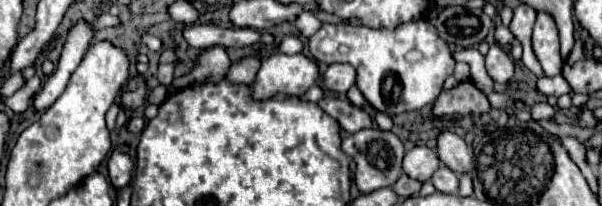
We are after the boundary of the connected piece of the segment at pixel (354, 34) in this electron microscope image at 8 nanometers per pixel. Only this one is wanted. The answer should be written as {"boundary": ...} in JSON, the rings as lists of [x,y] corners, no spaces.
{"boundary":[[[418,20],[410,24],[402,24],[396,30],[374,30],[366,26],[350,26],[350,24],[324,24],[312,38],[310,38],[310,54],[316,62],[350,62],[356,68],[356,86],[360,92],[368,98],[368,102],[374,108],[384,108],[390,116],[422,110],[426,104],[434,104],[438,94],[442,92],[442,86],[448,78],[448,74],[454,72],[456,60],[452,56],[452,50],[440,34],[436,34],[436,28],[428,20]]]}

